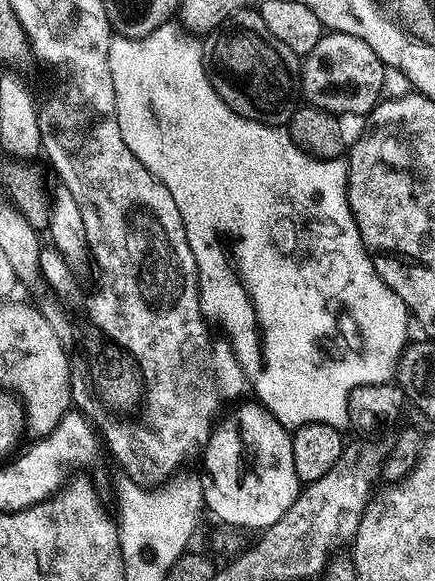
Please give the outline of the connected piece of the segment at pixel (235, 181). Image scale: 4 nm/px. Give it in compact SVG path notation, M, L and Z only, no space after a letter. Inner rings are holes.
M178 23L162 24L160 28L153 30L153 34L140 40L116 35L109 46L109 70L113 74L115 113L117 126L121 126L121 138L125 138L125 146L129 146L137 159L167 187L169 194L173 194L173 202L177 202L177 210L181 210L185 238L189 238L189 250L193 250L197 266L203 314L211 318L214 317L215 308L223 308L219 318L227 327L226 335L239 365L247 375L250 391L259 395L258 403L278 424L294 430L302 424L320 424L323 420L323 400L343 400L343 392L351 392L351 384L357 384L361 388L363 380L379 380L379 376L388 376L390 381L394 381L396 376L391 368L400 371L401 364L395 361L395 356L403 360L409 347L407 327L412 327L413 320L405 302L401 302L401 298L397 298L397 294L389 290L389 286L385 286L361 242L347 201L346 159L318 160L316 156L311 156L297 147L286 127L269 128L266 124L258 124L237 115L209 82L207 67L203 64L202 43ZM331 376L347 376L347 380L339 380L339 384L347 384L347 388L335 388L335 392L331 392Z

